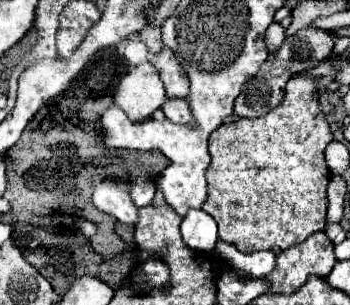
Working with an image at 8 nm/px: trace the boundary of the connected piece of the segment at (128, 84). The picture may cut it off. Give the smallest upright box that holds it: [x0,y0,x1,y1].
[114,61,166,121]

